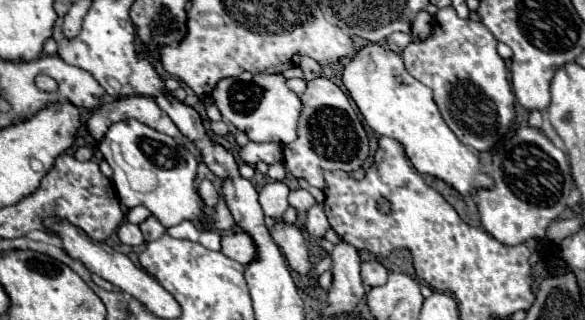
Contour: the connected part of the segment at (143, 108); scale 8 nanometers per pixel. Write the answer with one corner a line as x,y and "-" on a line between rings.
142,95
120,97
114,99
112,103
100,105
100,109
94,111
88,121
88,131
96,141
100,141
112,123
126,121
126,119
138,119
148,127
166,133
178,141
184,139
184,135
178,131
172,119
156,105
156,101
152,97
142,97

